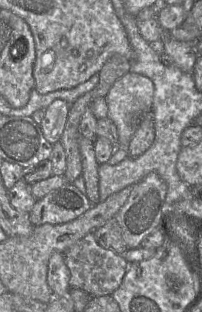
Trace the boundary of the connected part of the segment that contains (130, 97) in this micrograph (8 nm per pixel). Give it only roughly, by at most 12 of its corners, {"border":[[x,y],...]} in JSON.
{"border":[[138,73],[117,79],[105,96],[118,145],[127,150],[151,111],[154,85]]}

